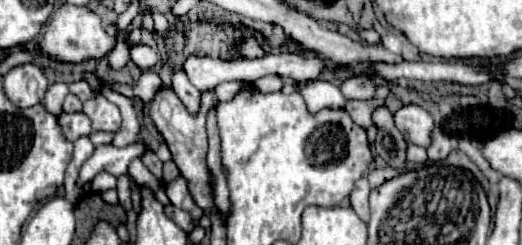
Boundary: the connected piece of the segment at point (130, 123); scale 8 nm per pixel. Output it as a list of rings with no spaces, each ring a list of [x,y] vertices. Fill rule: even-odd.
[[[102,89],[102,93],[120,107],[122,111],[122,127],[116,131],[116,137],[112,141],[114,147],[126,147],[130,143],[136,143],[140,141],[140,123],[138,123],[138,117],[136,117],[136,111],[132,107],[132,101],[116,91],[110,91],[110,89]]]

